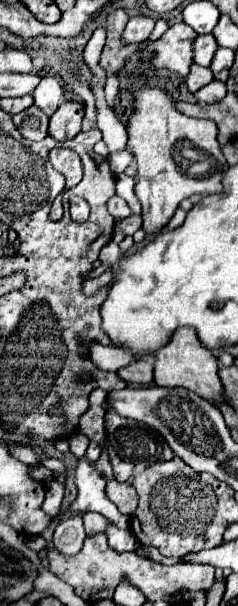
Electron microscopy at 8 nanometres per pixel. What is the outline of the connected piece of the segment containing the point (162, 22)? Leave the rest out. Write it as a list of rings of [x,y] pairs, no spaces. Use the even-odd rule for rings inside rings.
[[[164,18],[159,19],[156,22],[155,28],[151,35],[140,45],[139,51],[140,52],[144,51],[148,44],[159,39],[168,28],[169,28],[168,21]]]

